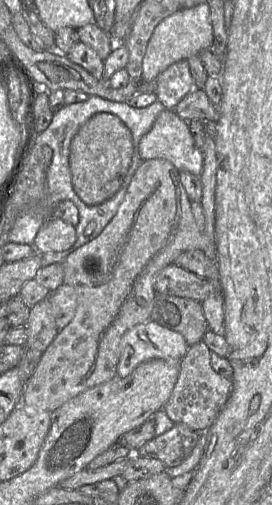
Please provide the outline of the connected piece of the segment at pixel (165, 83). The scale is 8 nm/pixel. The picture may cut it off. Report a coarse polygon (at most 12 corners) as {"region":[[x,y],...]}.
{"region":[[187,60],[155,79],[155,94],[167,109],[197,88]]}

